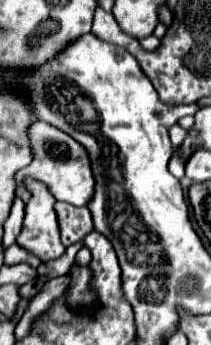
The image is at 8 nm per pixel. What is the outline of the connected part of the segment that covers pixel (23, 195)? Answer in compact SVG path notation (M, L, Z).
M34 121L26 133L32 149L32 163L16 173L16 197L20 197L24 203L30 199L30 193L24 189L22 183L22 179L30 175L46 183L58 201L66 201L76 207L86 205L88 199L92 199L92 187L94 187L88 153L76 141L72 141L70 135L64 135L60 129L42 121Z

